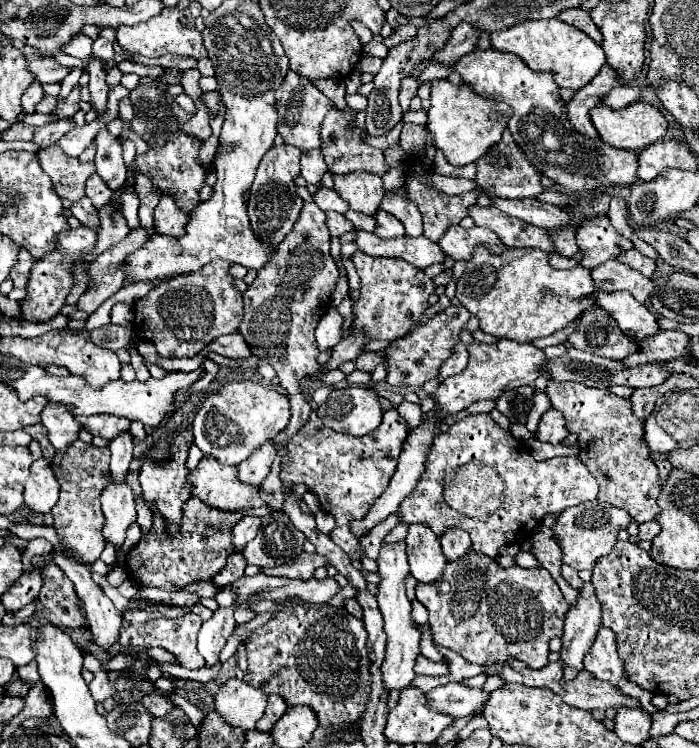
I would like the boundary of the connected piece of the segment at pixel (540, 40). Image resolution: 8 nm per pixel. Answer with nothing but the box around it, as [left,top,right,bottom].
[491,18,605,90]

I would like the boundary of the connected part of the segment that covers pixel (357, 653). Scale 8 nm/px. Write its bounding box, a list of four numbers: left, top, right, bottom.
[243,606,371,726]

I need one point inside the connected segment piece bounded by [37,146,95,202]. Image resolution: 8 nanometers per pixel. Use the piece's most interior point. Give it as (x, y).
(69, 175)

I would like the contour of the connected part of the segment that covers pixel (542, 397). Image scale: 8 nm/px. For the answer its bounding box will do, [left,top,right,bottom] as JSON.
[527,390,551,432]

